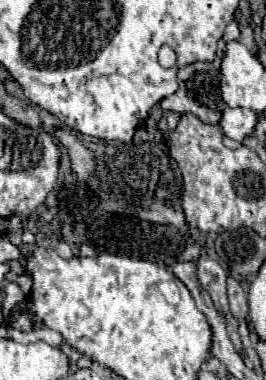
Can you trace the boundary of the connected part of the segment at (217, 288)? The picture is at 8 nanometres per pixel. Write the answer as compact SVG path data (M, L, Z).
M202 253L200 259L196 261L196 275L198 275L198 281L202 285L202 289L206 289L214 301L214 307L220 311L220 315L224 317L226 321L226 329L228 329L228 335L230 335L230 341L234 343L234 349L242 349L242 343L240 343L240 337L238 337L238 331L236 331L236 319L232 317L230 309L228 309L228 297L226 297L226 269L216 261L212 259L210 255Z

